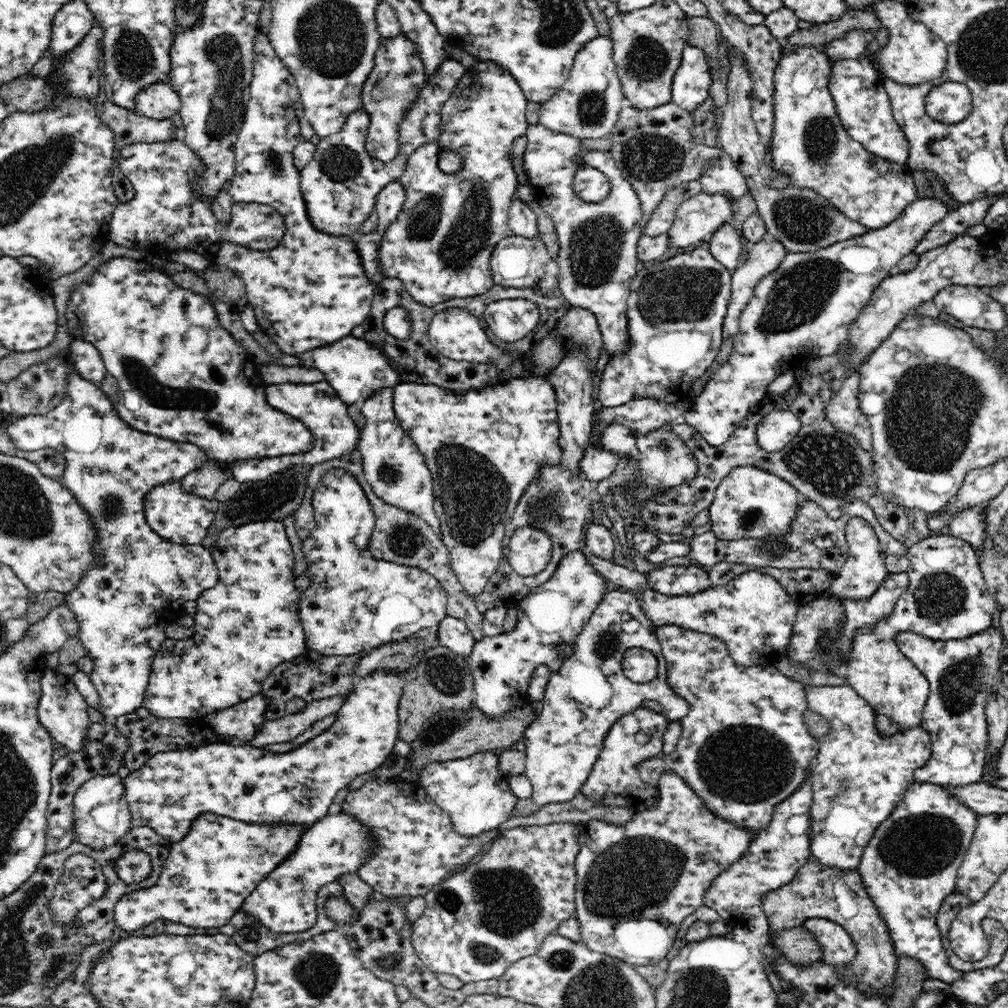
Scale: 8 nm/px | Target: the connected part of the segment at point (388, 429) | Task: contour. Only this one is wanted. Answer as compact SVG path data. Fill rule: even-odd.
M394 387L378 389L372 397L364 401L364 405L361 408L366 422L363 428L361 428L357 449L361 452L367 488L373 495L381 498L386 504L397 506L406 512L411 512L419 516L433 528L433 531L438 536L441 536L441 522L435 513L433 505L434 493L431 472L417 444L408 436L408 433L402 428L400 421L397 420L395 410L393 409L393 394Z

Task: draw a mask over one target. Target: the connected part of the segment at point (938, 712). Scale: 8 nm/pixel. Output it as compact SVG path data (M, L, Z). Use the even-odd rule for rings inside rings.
M991 628L982 633L973 634L962 639L931 640L910 631L900 631L896 636L898 649L912 661L918 670L928 679L929 695L923 710L923 727L931 738L930 760L914 771L916 782L930 783L938 786L966 786L980 783L986 747L989 744L988 724L985 706L988 698L1002 689L1001 653L1004 649L1004 637L999 628Z

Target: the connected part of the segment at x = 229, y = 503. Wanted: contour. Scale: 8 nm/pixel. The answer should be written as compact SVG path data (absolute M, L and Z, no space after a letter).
M298 464L278 474L268 476L266 480L256 482L242 482L240 490L232 498L220 501L212 524L208 527L208 534L201 540L201 545L210 549L216 542L219 534L228 526L242 526L249 522L265 520L282 521L285 516L296 512L304 500L307 476L312 465Z

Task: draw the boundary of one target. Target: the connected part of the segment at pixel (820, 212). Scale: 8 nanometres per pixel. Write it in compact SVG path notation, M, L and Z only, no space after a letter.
M736 47L728 50L730 73L726 84L727 103L723 108L724 116L718 142L722 153L732 158L740 173L747 181L750 196L756 201L757 214L764 221L766 240L780 240L786 252L808 252L824 249L836 242L867 234L870 230L859 222L850 220L836 207L833 207L812 189L798 189L788 185L785 188L772 186L772 166L766 164L764 155L768 148L758 140L760 138L751 116L754 94L754 79L744 64L742 53Z

